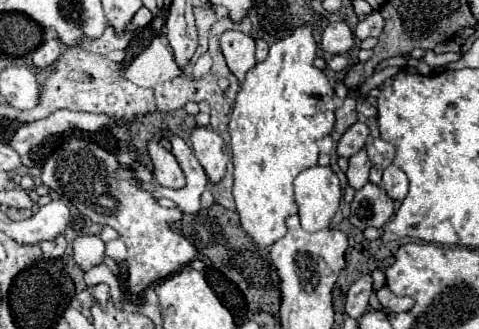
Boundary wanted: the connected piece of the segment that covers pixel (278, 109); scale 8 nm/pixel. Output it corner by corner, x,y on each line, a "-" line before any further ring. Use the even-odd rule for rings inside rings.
310,23
298,25
286,39
270,47
262,63
256,63
246,73
230,113
234,199
242,229
260,247
270,247
286,235
286,217
298,213
294,177
316,165
318,143
334,127
334,111
330,109
334,89
324,71
314,67
316,51
314,27

